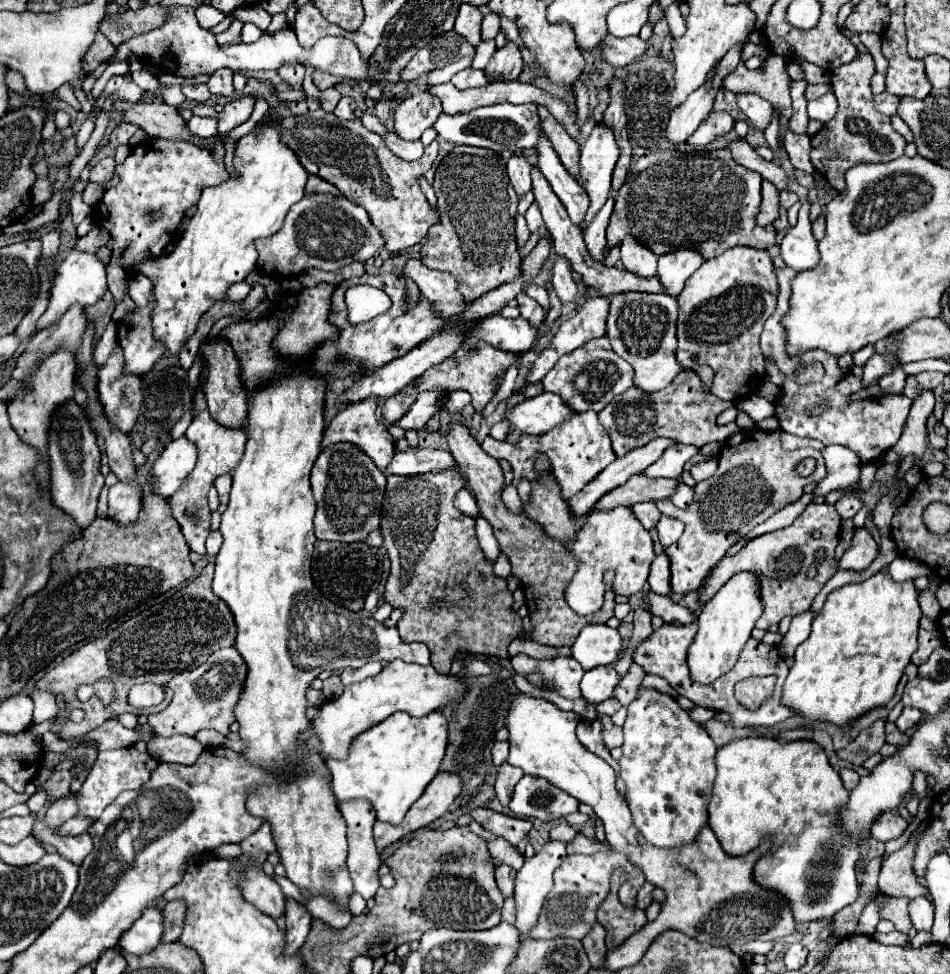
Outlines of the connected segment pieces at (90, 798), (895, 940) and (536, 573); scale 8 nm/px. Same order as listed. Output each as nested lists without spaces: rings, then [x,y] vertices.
[[[133,746],[129,748],[117,748],[117,750],[107,750],[107,752],[99,752],[95,764],[91,766],[83,788],[79,790],[79,814],[85,814],[89,818],[99,818],[101,812],[123,792],[123,790],[139,790],[141,786],[145,786],[145,782],[151,776],[151,770],[157,766],[157,760],[147,754],[147,752],[139,752]]]
[[[897,930],[890,933],[878,933],[874,934],[874,938],[885,945],[899,945],[906,944],[907,947],[912,948],[911,943],[908,941],[908,935],[903,934]]]
[[[453,424],[451,432],[447,434],[447,442],[449,442],[449,452],[457,460],[459,472],[463,474],[469,490],[477,498],[477,506],[479,506],[481,516],[493,526],[495,536],[499,540],[499,546],[503,550],[503,554],[509,558],[513,574],[517,574],[517,578],[521,580],[521,588],[525,592],[529,616],[531,616],[531,622],[535,626],[535,632],[523,634],[523,636],[531,636],[533,640],[537,640],[545,646],[571,646],[575,642],[575,636],[581,632],[583,626],[605,624],[613,616],[613,608],[615,608],[615,602],[613,602],[615,594],[612,590],[615,570],[608,570],[604,575],[606,591],[604,594],[605,602],[603,602],[601,610],[595,614],[589,614],[589,616],[575,614],[563,596],[563,592],[565,592],[565,588],[567,588],[567,584],[573,578],[575,568],[577,568],[573,556],[565,550],[565,546],[559,540],[549,538],[543,532],[543,528],[539,524],[535,524],[533,520],[529,520],[525,514],[515,516],[505,508],[505,504],[501,500],[503,470],[495,458],[491,458],[483,452],[481,444],[469,434],[469,430],[465,426]]]

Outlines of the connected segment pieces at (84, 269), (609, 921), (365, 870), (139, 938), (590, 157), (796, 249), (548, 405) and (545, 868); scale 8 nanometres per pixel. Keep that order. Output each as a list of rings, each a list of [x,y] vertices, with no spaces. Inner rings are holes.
[[[75,248],[69,252],[69,256],[59,264],[53,286],[51,286],[51,298],[49,298],[49,306],[43,312],[43,316],[37,320],[37,332],[57,324],[61,320],[61,316],[73,306],[79,304],[83,308],[93,306],[95,302],[99,302],[103,298],[103,294],[107,292],[107,278],[105,278],[105,264],[95,256],[95,254],[87,254],[87,252],[75,252]]]
[[[611,892],[597,910],[597,922],[603,924],[603,928],[606,929],[607,950],[613,950],[633,934],[633,926],[635,926],[635,932],[639,932],[645,926],[647,918],[645,918],[645,912],[639,908],[625,908],[619,902],[617,894]]]
[[[353,800],[347,804],[339,804],[339,810],[347,822],[347,840],[349,840],[349,856],[347,856],[347,868],[349,876],[353,880],[353,888],[357,894],[361,894],[365,900],[373,898],[379,884],[377,868],[381,866],[381,856],[377,854],[375,842],[373,842],[373,824],[375,824],[375,812],[367,800]]]
[[[147,908],[135,924],[125,930],[119,938],[119,946],[129,954],[143,954],[159,944],[159,936],[163,934],[163,916],[157,908]]]
[[[603,124],[593,128],[589,140],[581,148],[581,158],[579,158],[577,182],[591,200],[581,230],[585,230],[591,224],[591,220],[605,204],[611,192],[611,172],[615,168],[617,156],[619,148],[615,144],[615,138],[611,136],[611,128],[603,128]]]
[[[805,200],[799,210],[797,226],[789,228],[789,232],[783,236],[783,240],[779,244],[781,258],[785,260],[787,266],[791,266],[797,272],[811,270],[819,262],[817,240],[811,234],[809,208],[811,208],[811,200]]]
[[[539,394],[507,412],[507,420],[525,434],[545,434],[567,422],[575,412],[559,398],[559,394]]]
[[[549,840],[545,842],[545,846],[531,858],[523,864],[523,868],[517,872],[517,878],[515,878],[515,892],[513,892],[513,898],[515,898],[515,928],[519,930],[519,936],[521,938],[527,938],[529,930],[535,926],[537,918],[539,918],[539,912],[541,912],[541,906],[545,902],[545,896],[551,892],[553,888],[553,872],[555,868],[563,862],[563,858],[567,856],[565,852],[565,842],[557,842],[557,840]]]

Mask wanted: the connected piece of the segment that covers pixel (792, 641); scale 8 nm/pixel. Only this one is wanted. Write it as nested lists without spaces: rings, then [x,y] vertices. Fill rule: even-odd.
[[[803,612],[803,614],[799,614],[799,616],[795,616],[795,618],[791,620],[789,632],[787,632],[787,634],[783,636],[783,640],[779,642],[779,652],[781,652],[781,656],[793,656],[793,654],[795,654],[795,648],[809,638],[813,616],[815,616],[813,612]]]

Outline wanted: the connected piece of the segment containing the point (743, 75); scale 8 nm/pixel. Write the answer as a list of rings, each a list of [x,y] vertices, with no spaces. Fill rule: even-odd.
[[[769,54],[765,62],[765,72],[747,70],[741,62],[729,76],[723,78],[723,88],[731,92],[755,92],[765,100],[773,102],[785,118],[791,118],[791,96],[789,96],[791,78],[785,70],[785,58]]]

